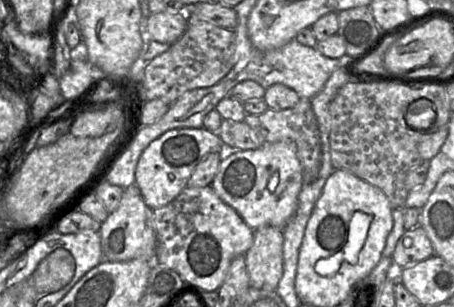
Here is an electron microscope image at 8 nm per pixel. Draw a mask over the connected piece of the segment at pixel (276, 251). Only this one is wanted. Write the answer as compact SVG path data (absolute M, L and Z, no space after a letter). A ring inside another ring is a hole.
M266 226L254 230L254 241L245 254L250 286L276 290L283 274L283 229Z

